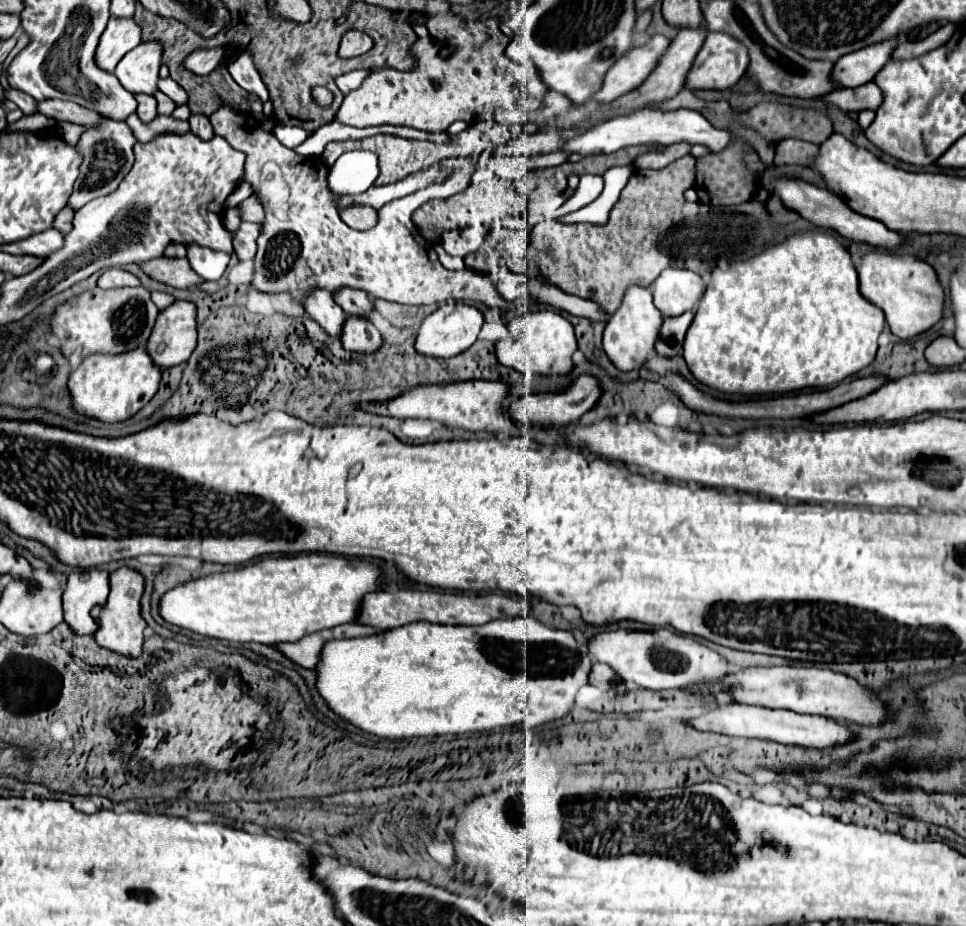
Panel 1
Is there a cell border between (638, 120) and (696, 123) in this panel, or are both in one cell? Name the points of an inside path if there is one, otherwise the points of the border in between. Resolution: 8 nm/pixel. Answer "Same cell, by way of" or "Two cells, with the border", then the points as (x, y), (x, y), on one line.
Same cell, by way of (667, 131)

